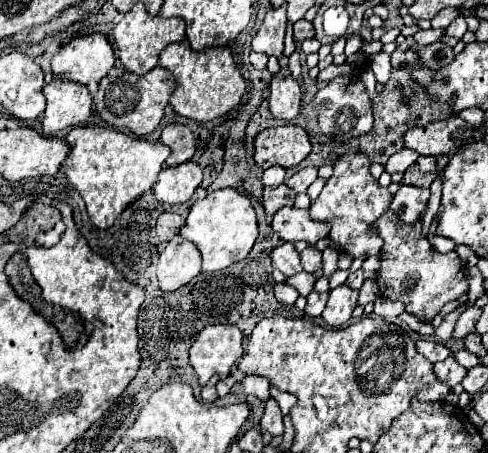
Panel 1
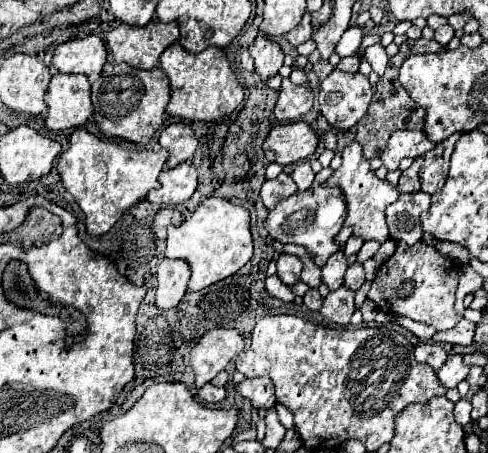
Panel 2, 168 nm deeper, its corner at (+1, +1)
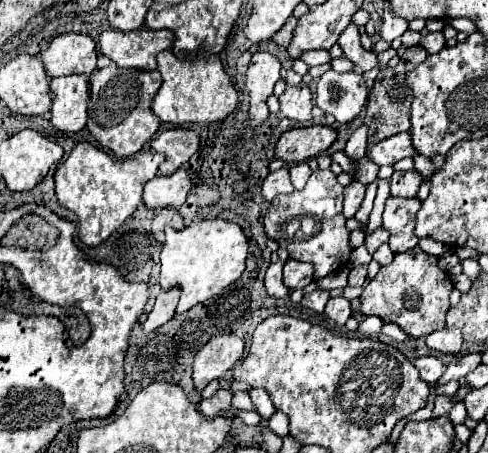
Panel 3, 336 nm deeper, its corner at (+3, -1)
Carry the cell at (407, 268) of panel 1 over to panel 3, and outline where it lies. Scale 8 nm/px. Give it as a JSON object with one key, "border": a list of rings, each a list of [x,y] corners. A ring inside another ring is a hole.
{"border":[[[416,247],[394,255],[390,265],[380,267],[378,275],[360,295],[360,311],[364,315],[378,315],[386,323],[398,323],[410,337],[426,337],[446,327],[446,311],[450,309],[448,297],[452,289],[454,283],[450,275],[438,267],[438,257]]]}

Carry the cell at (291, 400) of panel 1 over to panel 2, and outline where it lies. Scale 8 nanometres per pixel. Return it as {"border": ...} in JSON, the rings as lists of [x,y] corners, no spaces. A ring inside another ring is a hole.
{"border":[[[277,403],[274,407],[276,409],[276,412],[278,414],[278,418],[282,425],[286,427],[286,429],[291,429],[294,427],[294,421],[293,421],[293,415],[291,411],[286,408],[284,405],[281,403]]]}

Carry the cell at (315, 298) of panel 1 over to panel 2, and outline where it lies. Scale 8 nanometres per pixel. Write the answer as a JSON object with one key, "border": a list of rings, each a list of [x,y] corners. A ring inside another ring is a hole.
{"border":[[[308,289],[308,293],[304,295],[304,305],[312,311],[318,311],[322,307],[322,297],[320,297],[318,289]]]}

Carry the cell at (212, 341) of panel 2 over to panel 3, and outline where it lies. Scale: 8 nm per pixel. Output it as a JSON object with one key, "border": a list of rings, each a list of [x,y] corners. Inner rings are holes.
{"border":[[[236,335],[212,337],[196,355],[192,377],[196,391],[202,391],[212,379],[220,379],[242,357],[244,341]]]}

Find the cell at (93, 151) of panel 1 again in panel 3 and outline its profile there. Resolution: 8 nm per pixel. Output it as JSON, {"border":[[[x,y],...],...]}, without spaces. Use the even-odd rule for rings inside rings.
{"border":[[[88,141],[78,143],[68,159],[58,165],[54,181],[60,205],[68,207],[78,215],[80,241],[86,245],[100,245],[102,241],[106,241],[138,207],[144,185],[156,177],[162,161],[162,153],[136,153],[132,157],[114,157],[90,145]]]}

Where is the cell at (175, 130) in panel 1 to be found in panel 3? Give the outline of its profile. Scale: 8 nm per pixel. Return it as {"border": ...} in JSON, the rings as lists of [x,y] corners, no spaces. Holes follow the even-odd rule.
{"border":[[[174,127],[158,133],[152,139],[152,149],[166,155],[166,161],[160,167],[162,175],[172,175],[176,169],[188,163],[188,159],[198,151],[198,135],[186,127]]]}

